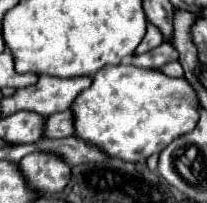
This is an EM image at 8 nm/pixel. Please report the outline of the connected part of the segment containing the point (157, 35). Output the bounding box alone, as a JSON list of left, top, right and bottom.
[134,22,164,54]

